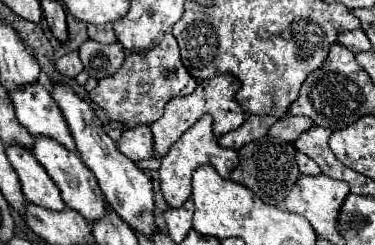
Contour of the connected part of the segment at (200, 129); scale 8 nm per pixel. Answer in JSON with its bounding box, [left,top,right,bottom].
[159,115,239,207]

